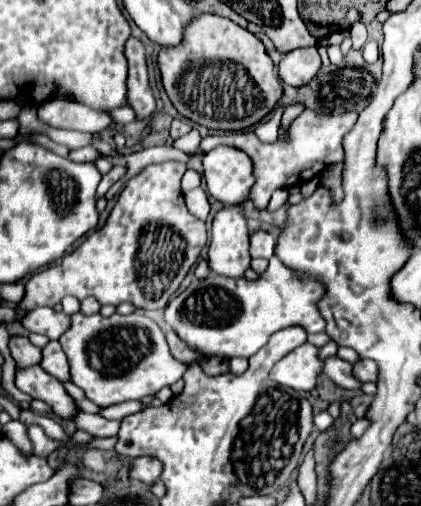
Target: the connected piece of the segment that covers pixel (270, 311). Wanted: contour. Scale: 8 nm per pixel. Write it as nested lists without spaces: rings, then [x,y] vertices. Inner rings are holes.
[[[272,256],[270,266],[256,280],[218,274],[210,274],[204,280],[194,278],[190,286],[168,304],[164,318],[184,342],[206,356],[250,358],[278,330],[300,326],[308,334],[324,332],[326,324],[318,312],[318,300],[322,300],[324,290],[322,282],[298,276]]]

